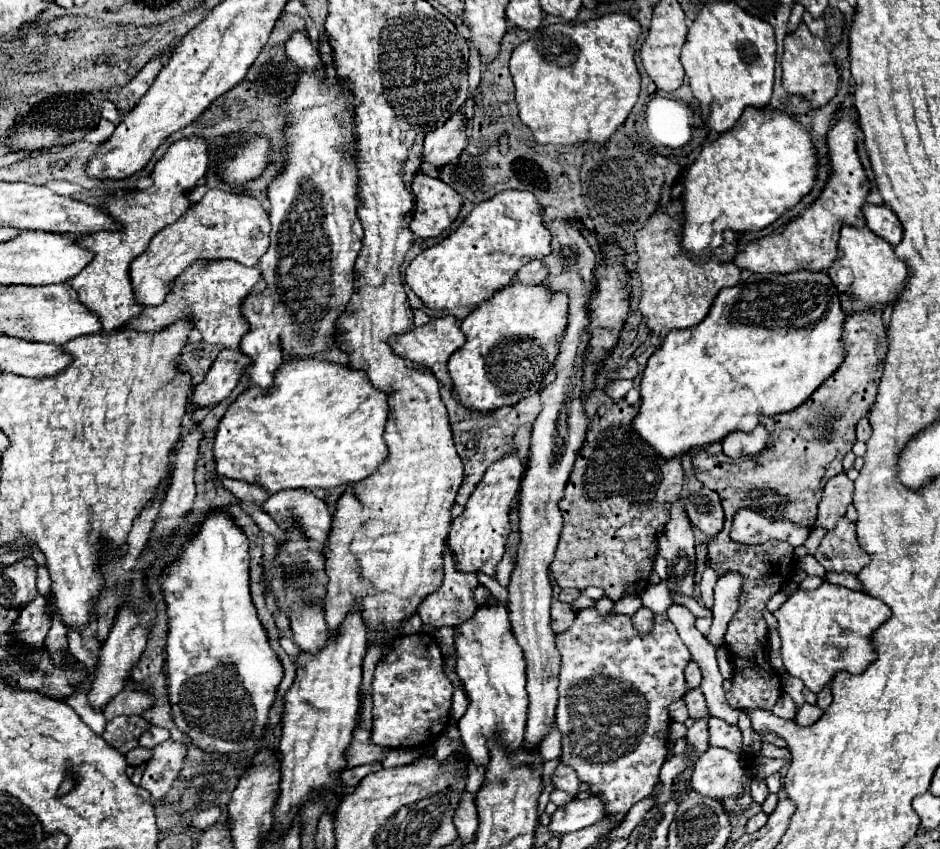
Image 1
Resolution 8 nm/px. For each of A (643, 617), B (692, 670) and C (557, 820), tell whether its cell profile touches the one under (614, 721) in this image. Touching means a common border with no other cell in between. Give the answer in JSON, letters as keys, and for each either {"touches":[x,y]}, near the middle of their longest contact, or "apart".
{"A":{"touches":[638,629]},"B":{"touches":[684,675]},"C":{"touches":[602,804]}}

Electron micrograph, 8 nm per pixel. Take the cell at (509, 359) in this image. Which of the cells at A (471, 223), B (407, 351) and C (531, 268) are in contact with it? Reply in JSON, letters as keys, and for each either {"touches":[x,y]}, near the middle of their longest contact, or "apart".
{"A":{"touches":[493,294]},"B":{"touches":[453,353]},"C":{"touches":[528,284]}}

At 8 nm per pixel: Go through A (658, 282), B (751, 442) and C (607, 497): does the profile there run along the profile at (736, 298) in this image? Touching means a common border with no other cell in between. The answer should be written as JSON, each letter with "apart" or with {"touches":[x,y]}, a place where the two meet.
{"A":{"touches":[705,316]},"B":{"touches":[739,430]},"C":{"touches":[647,440]}}

